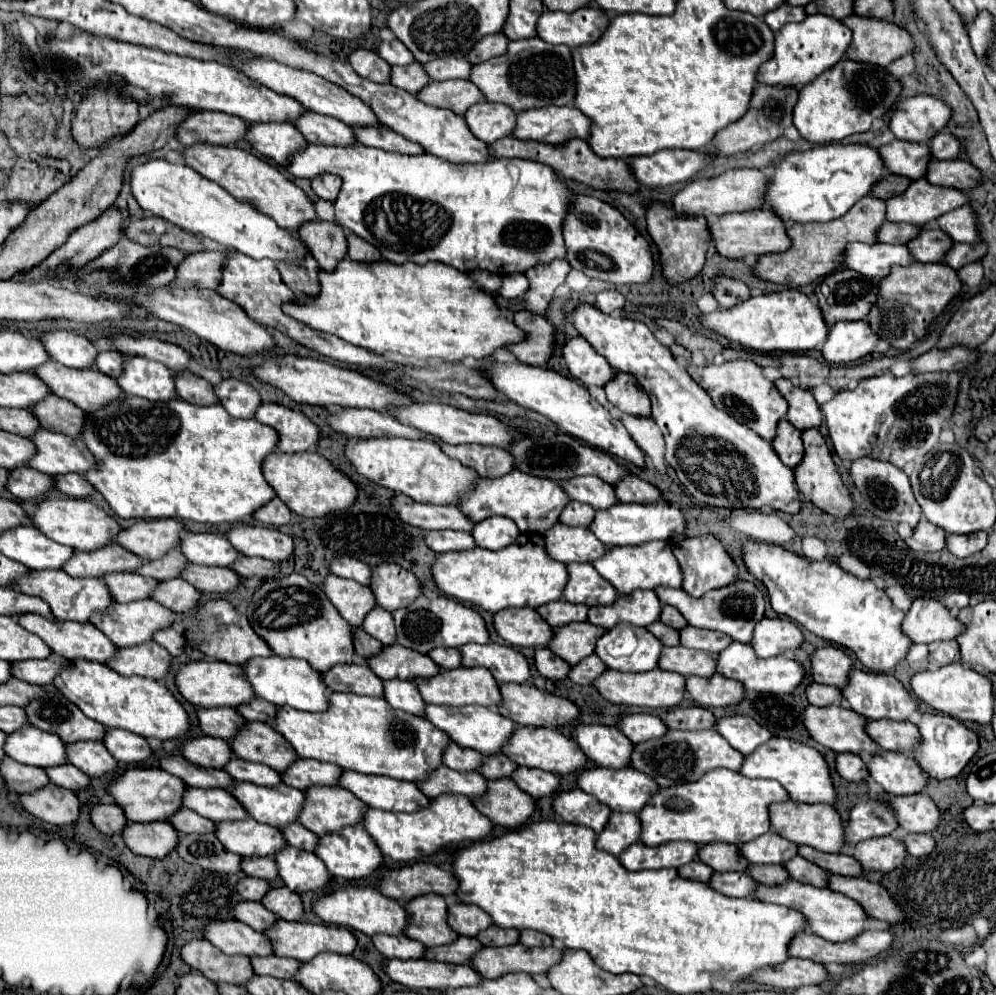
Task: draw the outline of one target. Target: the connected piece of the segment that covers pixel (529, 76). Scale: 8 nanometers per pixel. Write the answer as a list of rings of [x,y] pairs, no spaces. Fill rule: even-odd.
[[[538,37],[510,41],[504,55],[474,65],[470,81],[482,91],[488,103],[504,103],[514,111],[574,103],[574,67],[570,49],[566,45],[550,45]]]

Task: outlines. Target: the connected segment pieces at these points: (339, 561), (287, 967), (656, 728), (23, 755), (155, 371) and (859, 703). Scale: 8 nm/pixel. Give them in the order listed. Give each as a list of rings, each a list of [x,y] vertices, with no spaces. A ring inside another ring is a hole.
[[[336,557],[330,561],[328,565],[330,573],[338,575],[338,577],[346,577],[346,579],[354,579],[362,585],[368,585],[370,581],[370,567],[364,565],[358,559],[350,559],[350,557]]]
[[[252,955],[250,963],[252,963],[252,969],[256,975],[272,975],[278,979],[292,979],[294,971],[300,967],[298,961],[286,959],[286,957],[276,957],[276,955],[268,955],[268,957]]]
[[[632,713],[624,715],[618,719],[616,725],[632,743],[642,743],[646,739],[658,739],[662,737],[668,729],[662,723],[660,717],[648,715],[648,713]]]
[[[30,725],[20,727],[6,737],[4,753],[18,763],[34,767],[54,767],[66,763],[64,743],[56,735],[38,731]]]
[[[128,357],[116,381],[124,395],[136,395],[150,401],[168,401],[176,397],[174,375],[158,361]]]
[[[852,669],[850,675],[848,675],[848,685],[842,687],[842,699],[848,703],[848,707],[852,711],[860,713],[866,719],[896,719],[896,721],[904,721],[912,713],[918,711],[918,701],[902,687],[902,683],[898,679],[894,679],[888,673]]]

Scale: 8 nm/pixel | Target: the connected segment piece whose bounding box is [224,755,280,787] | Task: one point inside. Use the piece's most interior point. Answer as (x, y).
(239, 769)

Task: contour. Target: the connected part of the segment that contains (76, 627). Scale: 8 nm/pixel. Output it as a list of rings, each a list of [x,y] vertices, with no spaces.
[[[18,615],[18,625],[22,625],[26,631],[38,635],[56,655],[64,655],[66,659],[74,659],[74,657],[84,657],[90,661],[98,661],[98,663],[106,663],[106,659],[114,657],[116,647],[114,643],[110,643],[110,639],[106,639],[106,635],[102,635],[102,631],[94,629],[94,625],[90,623],[76,623],[76,621],[50,621],[42,615]]]

